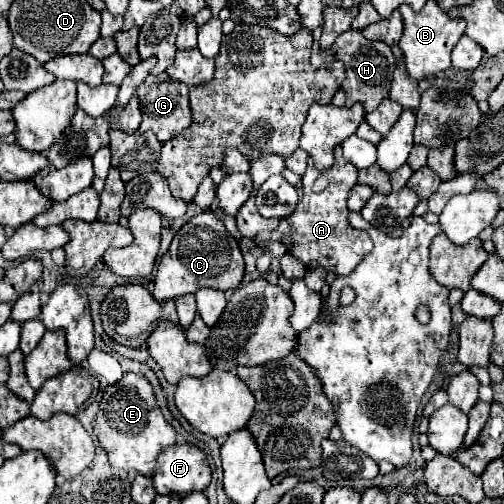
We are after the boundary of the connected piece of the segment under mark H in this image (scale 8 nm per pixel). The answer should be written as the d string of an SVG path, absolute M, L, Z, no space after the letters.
M350 29L350 31L342 33L334 41L334 45L328 51L324 51L324 55L328 55L328 59L340 59L346 67L346 79L342 83L342 89L346 93L348 107L354 103L362 103L366 107L366 111L372 111L380 105L380 101L384 97L388 97L396 59L392 55L392 49L384 41L368 41L360 31Z

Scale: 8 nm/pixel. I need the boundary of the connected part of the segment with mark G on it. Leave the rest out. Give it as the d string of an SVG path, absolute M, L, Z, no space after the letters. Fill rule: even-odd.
M168 73L160 75L150 75L140 87L138 87L138 97L140 97L140 111L142 111L142 125L140 133L152 129L158 139L164 143L182 129L188 129L192 123L192 111L188 105L188 87L180 81L174 81Z

